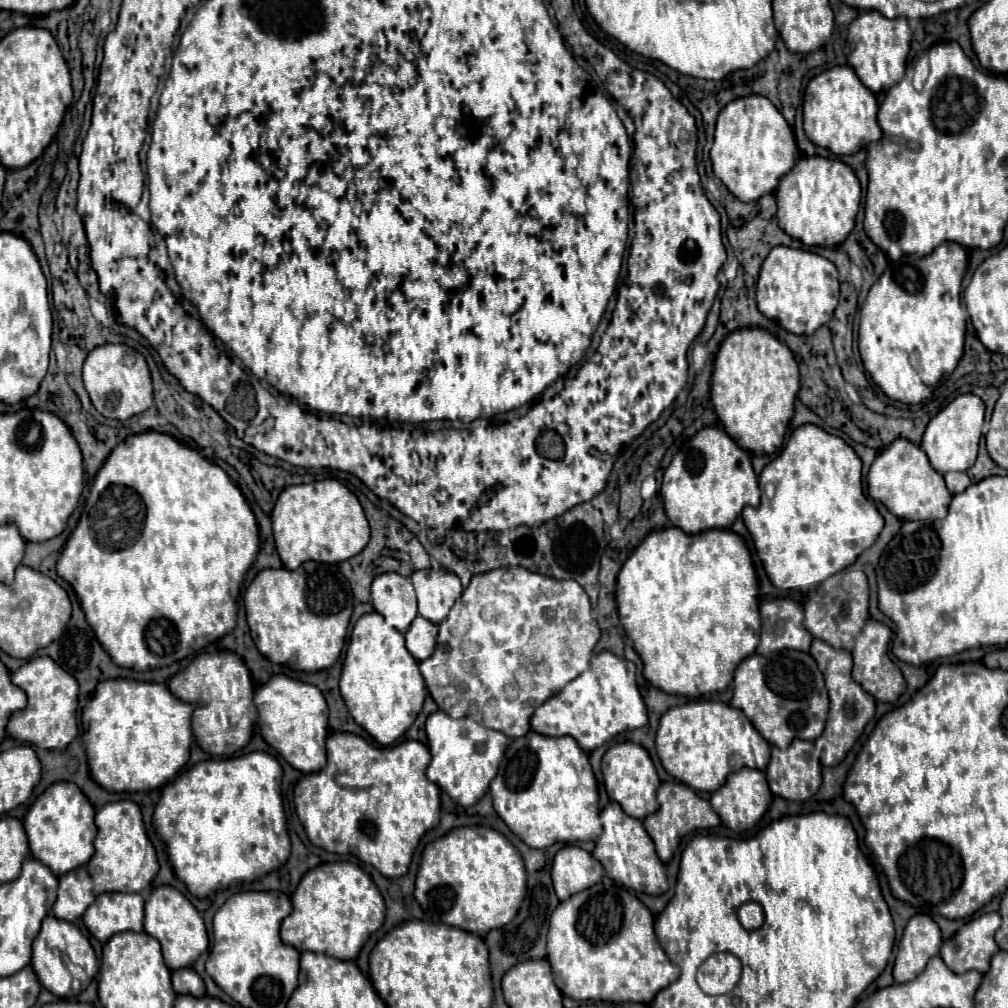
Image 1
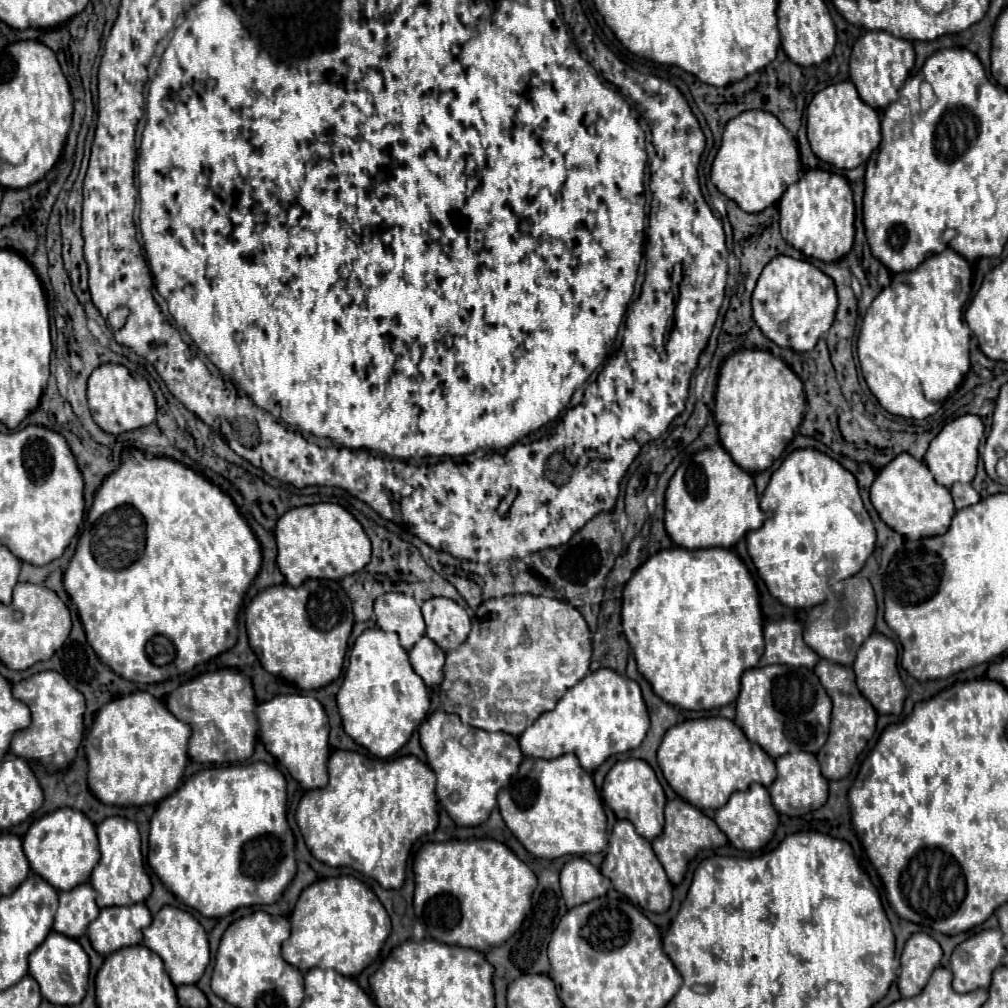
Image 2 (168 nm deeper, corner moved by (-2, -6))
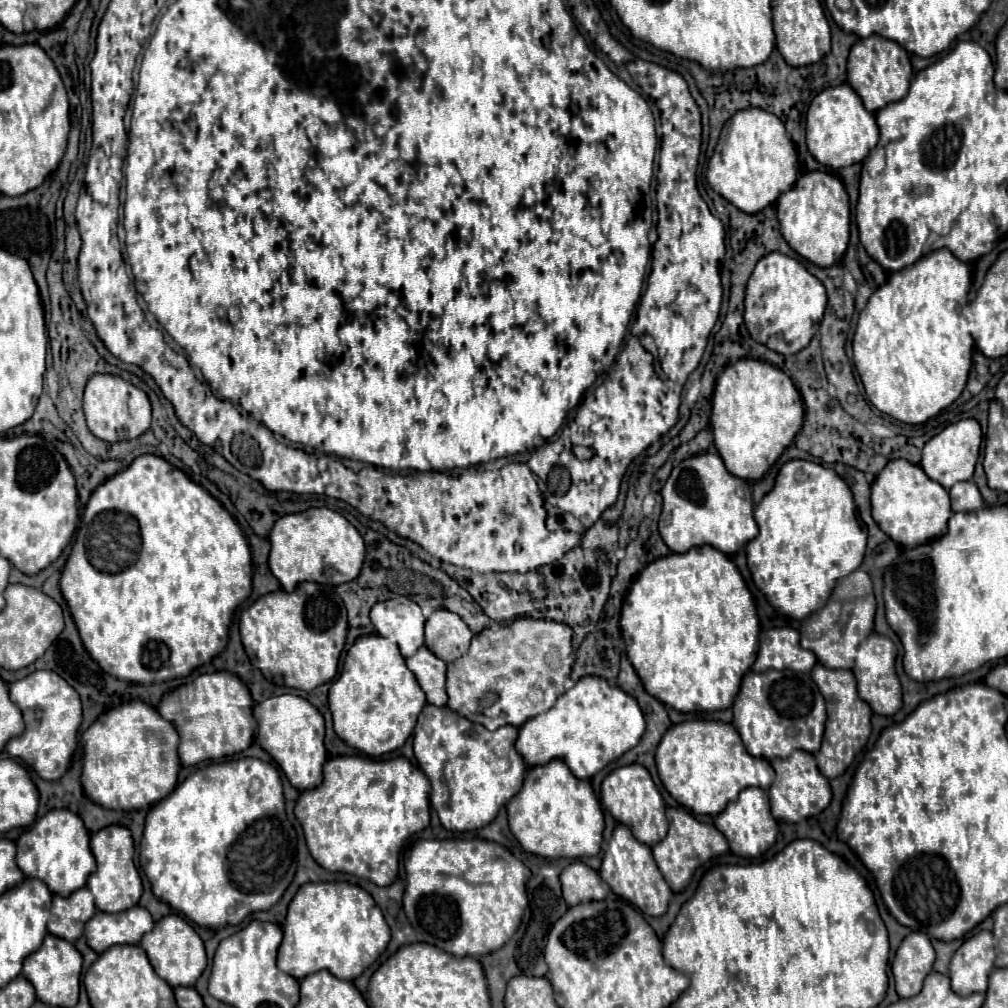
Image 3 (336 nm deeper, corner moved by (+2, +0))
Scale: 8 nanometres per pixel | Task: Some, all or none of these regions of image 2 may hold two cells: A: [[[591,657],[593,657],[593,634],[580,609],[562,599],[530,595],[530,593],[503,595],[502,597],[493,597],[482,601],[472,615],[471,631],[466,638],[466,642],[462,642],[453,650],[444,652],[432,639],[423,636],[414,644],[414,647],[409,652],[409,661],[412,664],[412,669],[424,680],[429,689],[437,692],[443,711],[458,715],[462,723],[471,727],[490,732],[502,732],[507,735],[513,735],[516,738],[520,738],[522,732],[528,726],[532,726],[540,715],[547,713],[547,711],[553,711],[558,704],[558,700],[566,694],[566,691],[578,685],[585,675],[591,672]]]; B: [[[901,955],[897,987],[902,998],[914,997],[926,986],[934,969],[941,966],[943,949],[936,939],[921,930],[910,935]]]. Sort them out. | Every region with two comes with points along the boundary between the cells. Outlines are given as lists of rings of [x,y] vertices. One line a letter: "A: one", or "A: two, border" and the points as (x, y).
A: two, border (445, 652), (441, 668), (441, 681), (435, 689)
B: one

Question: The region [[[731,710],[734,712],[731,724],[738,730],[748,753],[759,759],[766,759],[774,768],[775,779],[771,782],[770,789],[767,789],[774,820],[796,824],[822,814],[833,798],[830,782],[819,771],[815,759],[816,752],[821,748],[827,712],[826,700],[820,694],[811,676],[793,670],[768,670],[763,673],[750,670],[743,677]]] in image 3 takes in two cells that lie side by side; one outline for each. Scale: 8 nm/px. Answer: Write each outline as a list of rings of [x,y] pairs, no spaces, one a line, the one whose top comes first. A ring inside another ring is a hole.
[[[750,670],[743,677],[731,710],[734,712],[731,724],[738,730],[748,753],[754,757],[771,762],[777,758],[788,757],[794,750],[806,751],[815,756],[821,748],[827,721],[826,700],[809,674],[799,674],[799,671],[793,670],[768,670],[763,673]]]
[[[794,750],[788,757],[771,761],[775,779],[767,789],[771,812],[774,820],[789,824],[801,823],[803,820],[822,814],[832,801],[832,788],[828,778],[822,775],[816,764],[815,756],[806,751]]]

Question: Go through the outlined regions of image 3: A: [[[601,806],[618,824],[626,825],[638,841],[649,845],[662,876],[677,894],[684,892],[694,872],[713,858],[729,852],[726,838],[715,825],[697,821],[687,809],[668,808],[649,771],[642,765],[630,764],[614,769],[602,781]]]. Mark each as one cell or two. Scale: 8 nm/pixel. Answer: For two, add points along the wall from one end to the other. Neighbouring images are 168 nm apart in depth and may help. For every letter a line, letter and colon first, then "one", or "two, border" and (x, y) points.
A: two, border (667, 807), (664, 812), (667, 825), (666, 834), (651, 847)

